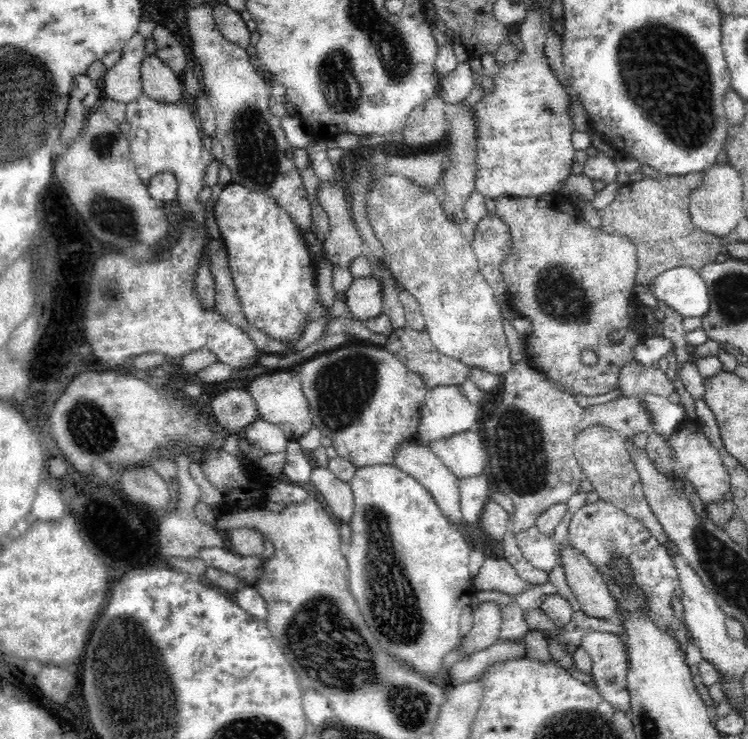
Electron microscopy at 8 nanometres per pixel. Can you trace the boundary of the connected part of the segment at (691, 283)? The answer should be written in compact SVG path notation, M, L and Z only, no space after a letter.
M672 268L656 276L650 292L684 318L702 318L710 310L708 286L696 268Z

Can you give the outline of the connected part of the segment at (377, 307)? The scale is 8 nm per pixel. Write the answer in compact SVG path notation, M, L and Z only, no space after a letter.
M376 276L358 278L346 290L346 304L356 316L356 320L364 322L368 318L376 318L382 314L382 284Z

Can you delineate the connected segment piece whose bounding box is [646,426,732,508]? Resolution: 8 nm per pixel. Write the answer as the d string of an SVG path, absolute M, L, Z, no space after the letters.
M686 426L684 430L676 430L668 440L664 440L660 434L650 434L646 444L646 454L652 460L654 468L662 474L672 474L672 478L682 482L690 482L696 490L702 504L708 508L712 502L724 502L724 496L732 492L732 478L728 470L724 468L724 462L720 458L720 452L714 444L708 442L708 436L700 432L696 426Z

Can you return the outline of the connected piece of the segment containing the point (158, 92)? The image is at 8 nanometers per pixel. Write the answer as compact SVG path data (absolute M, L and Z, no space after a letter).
M156 54L146 56L142 60L142 86L146 96L158 102L180 102L182 96L186 96L182 82L174 70L170 70Z

